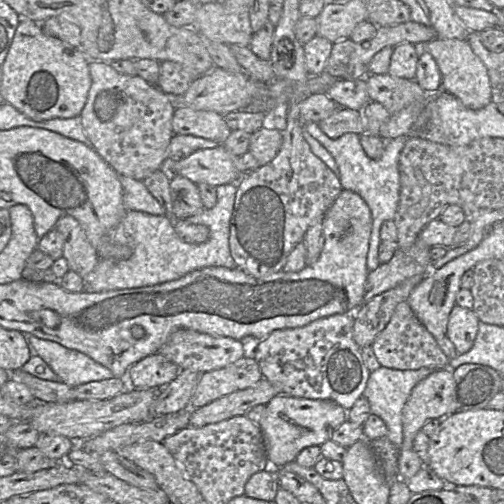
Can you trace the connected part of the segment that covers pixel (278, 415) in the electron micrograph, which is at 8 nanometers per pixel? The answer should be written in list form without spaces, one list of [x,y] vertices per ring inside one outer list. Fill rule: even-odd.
[[[279,394],[267,404],[259,422],[270,466],[279,469],[295,460],[306,447],[321,446],[347,419],[348,412],[329,400],[307,399]]]

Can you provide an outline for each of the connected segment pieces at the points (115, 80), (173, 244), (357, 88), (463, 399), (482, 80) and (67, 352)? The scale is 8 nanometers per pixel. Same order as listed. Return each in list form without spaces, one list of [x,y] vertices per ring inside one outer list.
[[[90,61],[89,72],[91,87],[80,117],[83,130],[94,150],[115,170],[124,175],[142,181],[153,172],[167,166],[167,148],[174,135],[172,117],[176,104],[170,96],[156,86],[149,84],[138,75],[122,75],[110,63]]]
[[[230,183],[215,187],[217,202],[214,207],[203,208],[197,214],[185,220],[193,224],[205,225],[209,229],[209,238],[201,244],[192,244],[182,241],[176,234],[175,224],[167,215],[151,215],[139,211],[127,211],[119,224],[114,228],[116,241],[126,242],[132,248],[131,256],[126,260],[99,259],[96,267],[84,279],[84,290],[86,292],[97,293],[110,290],[120,290],[127,288],[151,286],[164,282],[176,280],[189,272],[206,267],[237,267],[231,256],[229,248],[230,220],[234,209],[234,202],[237,192],[237,183]]]
[[[364,79],[337,80],[325,94],[342,108],[356,111],[361,111],[371,101]]]
[[[462,364],[453,371],[456,411],[479,410],[502,390],[503,375],[482,364]]]
[[[435,38],[425,43],[425,49],[437,64],[443,91],[455,96],[465,107],[472,110],[482,109],[492,101],[488,71],[467,40]]]
[[[24,334],[28,344],[59,377],[63,383],[76,387],[91,381],[106,380],[114,377],[111,371],[90,358],[88,355],[63,345]]]

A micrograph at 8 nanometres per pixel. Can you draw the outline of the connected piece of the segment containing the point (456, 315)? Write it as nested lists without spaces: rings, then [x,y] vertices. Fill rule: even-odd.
[[[455,305],[451,310],[446,336],[454,344],[458,354],[464,354],[473,347],[479,321],[478,316],[471,309]]]

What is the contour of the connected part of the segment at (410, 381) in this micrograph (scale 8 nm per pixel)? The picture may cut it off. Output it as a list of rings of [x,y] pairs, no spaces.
[[[381,366],[369,374],[362,396],[368,400],[371,414],[377,415],[385,422],[386,437],[399,449],[403,441],[402,409],[412,389],[433,371],[434,369],[427,367],[417,370],[397,370]]]

